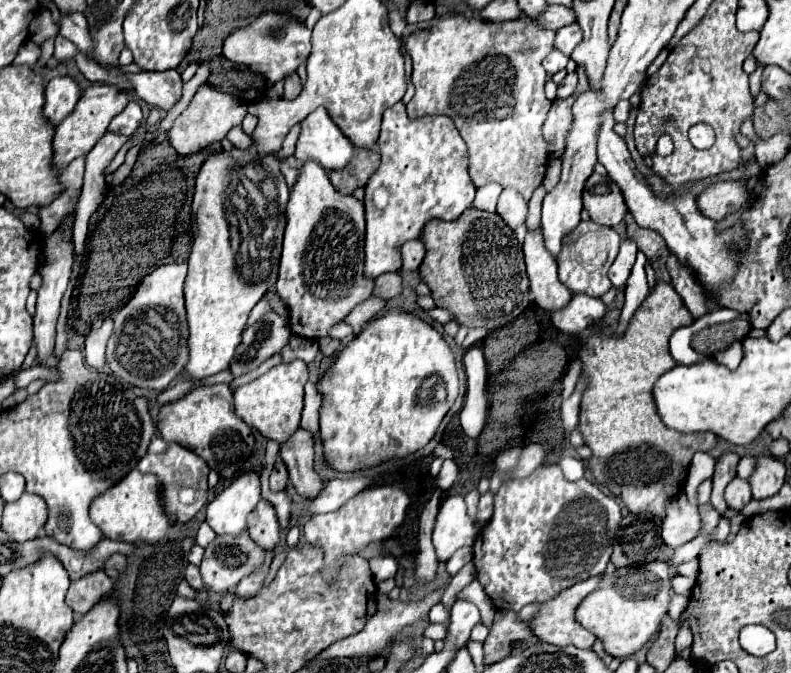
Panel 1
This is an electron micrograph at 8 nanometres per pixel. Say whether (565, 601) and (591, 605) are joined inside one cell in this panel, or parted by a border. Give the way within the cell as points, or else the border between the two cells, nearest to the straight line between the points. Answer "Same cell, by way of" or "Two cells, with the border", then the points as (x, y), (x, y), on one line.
Two cells, with the border (597, 639), (593, 632), (586, 630), (575, 619), (575, 611), (586, 596), (589, 596), (596, 588), (599, 588), (603, 575)

